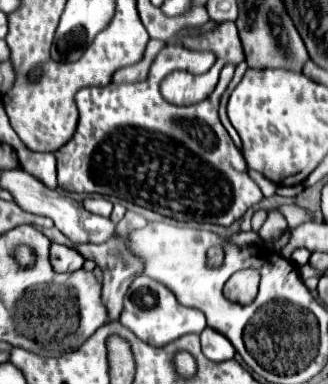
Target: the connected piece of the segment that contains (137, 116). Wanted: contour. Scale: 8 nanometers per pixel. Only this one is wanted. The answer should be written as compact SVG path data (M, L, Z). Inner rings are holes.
M168 43L156 55L150 73L140 83L108 83L104 87L84 87L76 93L76 105L80 111L78 129L68 145L56 151L58 159L58 187L68 193L100 193L126 199L134 205L146 207L160 215L178 219L178 221L196 221L196 223L216 223L232 225L240 219L250 207L262 201L258 185L250 179L246 161L240 151L236 151L234 141L228 131L220 125L218 103L226 91L236 65L226 63L224 75L214 89L214 93L188 107L178 107L168 103L160 95L162 79L174 69L184 69L190 73L204 73L212 67L216 55L212 51L194 51L184 45Z

